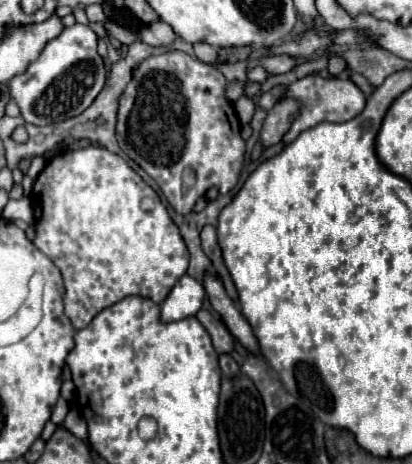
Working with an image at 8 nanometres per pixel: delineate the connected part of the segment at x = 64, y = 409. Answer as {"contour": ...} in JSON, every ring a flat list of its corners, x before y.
{"contour":[[60,397,52,410,50,420,57,426,61,425,68,413,68,410,69,407,67,402]]}

